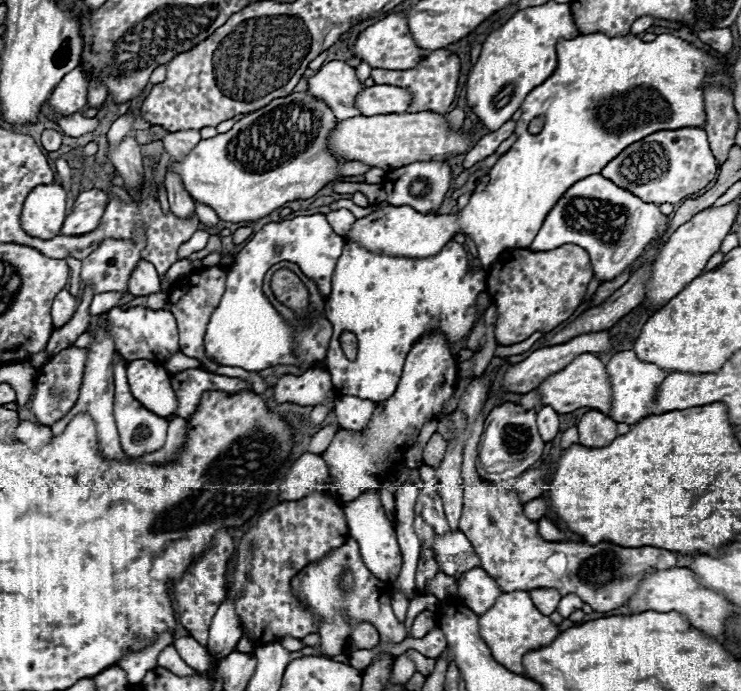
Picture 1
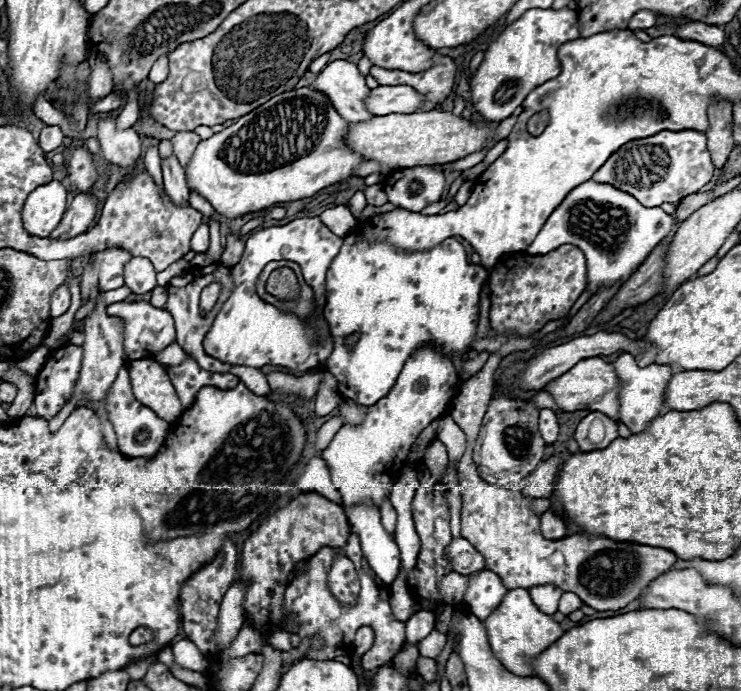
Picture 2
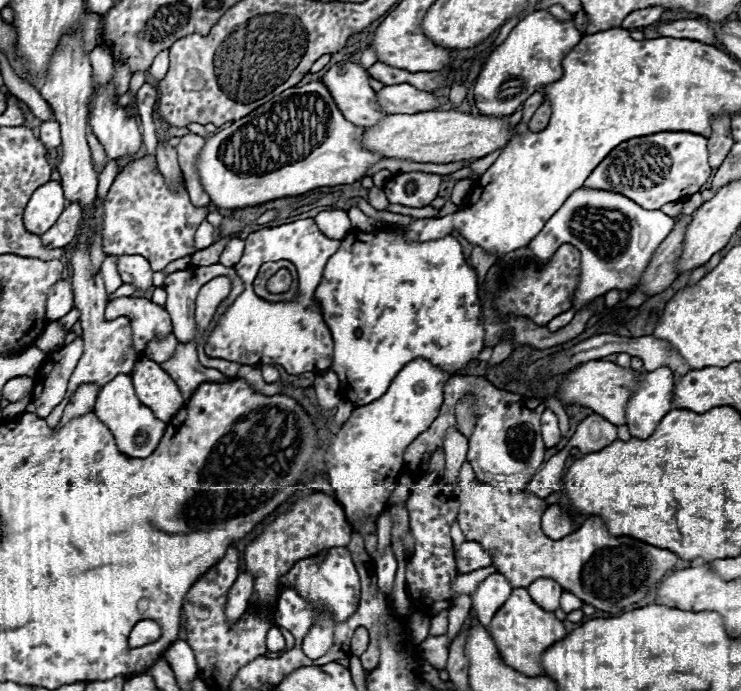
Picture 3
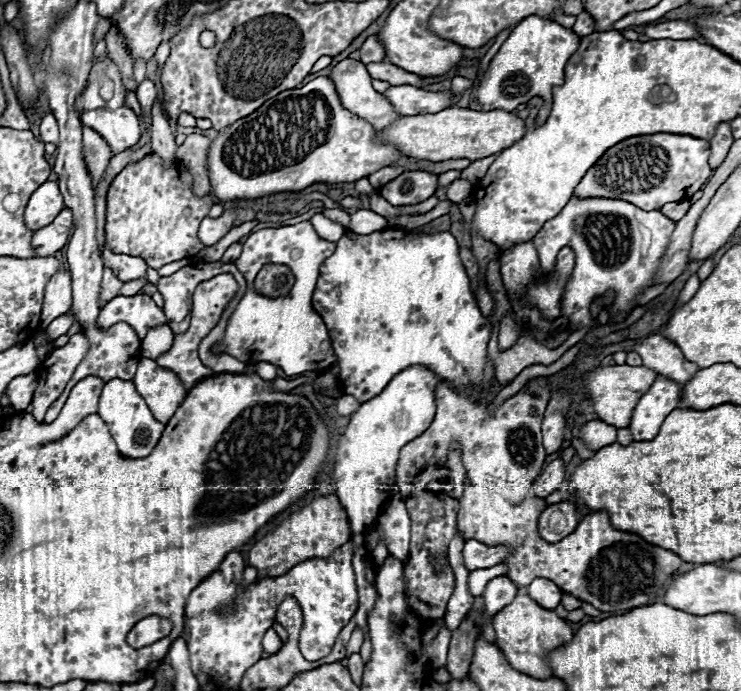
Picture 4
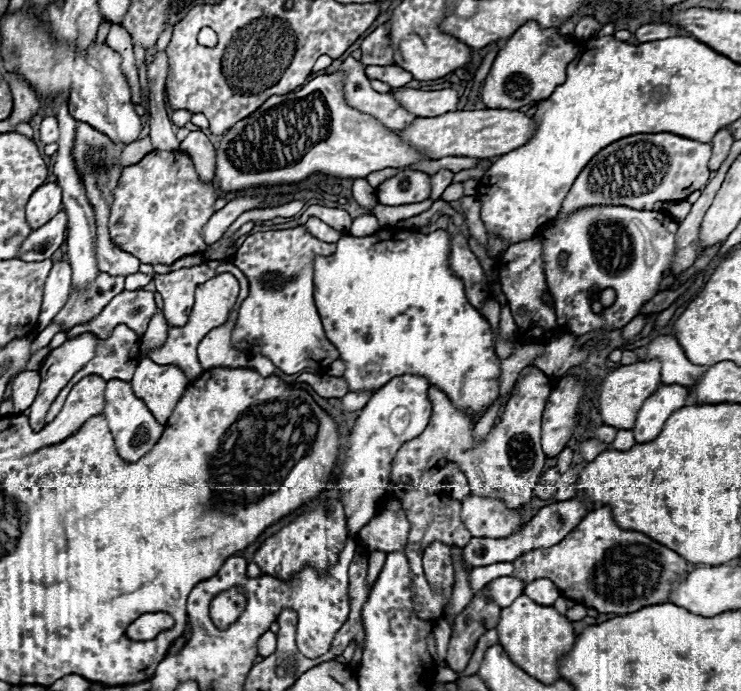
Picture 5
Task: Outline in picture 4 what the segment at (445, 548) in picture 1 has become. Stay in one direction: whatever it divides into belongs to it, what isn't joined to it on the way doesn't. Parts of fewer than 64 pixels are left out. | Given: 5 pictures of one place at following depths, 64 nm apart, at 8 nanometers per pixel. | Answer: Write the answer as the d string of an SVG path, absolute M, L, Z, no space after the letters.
M466 540L466 544L464 544L464 566L468 570L490 568L490 566L502 564L510 554L512 554L512 548L508 548L504 544L488 546L480 540Z

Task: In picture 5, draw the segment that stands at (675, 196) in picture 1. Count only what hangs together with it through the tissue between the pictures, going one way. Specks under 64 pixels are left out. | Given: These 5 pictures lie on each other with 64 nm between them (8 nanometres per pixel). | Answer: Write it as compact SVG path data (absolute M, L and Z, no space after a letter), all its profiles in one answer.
M642 134L622 138L602 148L578 174L568 190L558 218L588 206L628 206L656 210L664 202L680 202L706 186L710 178L710 144L698 144L674 134Z

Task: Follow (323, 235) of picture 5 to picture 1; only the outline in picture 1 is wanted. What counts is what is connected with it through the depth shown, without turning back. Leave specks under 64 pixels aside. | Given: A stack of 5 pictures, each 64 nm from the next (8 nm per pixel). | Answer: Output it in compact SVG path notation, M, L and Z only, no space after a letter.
M340 208L340 210L328 212L328 214L326 214L326 220L328 220L328 224L332 226L332 230L338 232L338 236L344 236L344 234L352 228L352 224L354 224L356 218L354 218L354 214L352 214L350 210Z

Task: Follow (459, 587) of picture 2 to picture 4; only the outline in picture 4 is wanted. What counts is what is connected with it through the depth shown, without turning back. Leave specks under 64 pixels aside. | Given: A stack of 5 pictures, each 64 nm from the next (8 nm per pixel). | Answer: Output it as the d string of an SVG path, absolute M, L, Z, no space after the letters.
M496 564L492 568L478 568L478 570L472 570L470 576L468 576L468 588L474 596L480 596L484 592L484 586L492 580L492 578L498 578L498 576L506 576L508 572L508 566L506 564Z

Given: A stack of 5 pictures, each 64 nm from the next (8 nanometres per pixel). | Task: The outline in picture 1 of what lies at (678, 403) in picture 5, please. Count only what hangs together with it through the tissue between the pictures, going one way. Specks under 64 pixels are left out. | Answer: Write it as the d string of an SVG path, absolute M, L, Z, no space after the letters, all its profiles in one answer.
M632 350L616 352L606 368L608 368L608 374L610 374L612 392L614 392L614 402L612 402L610 418L616 420L616 422L624 422L628 426L634 426L640 420L652 416L654 414L654 406L656 406L656 392L658 392L660 384L664 382L664 378L670 372L658 368L656 364L648 364L648 362L638 360Z

